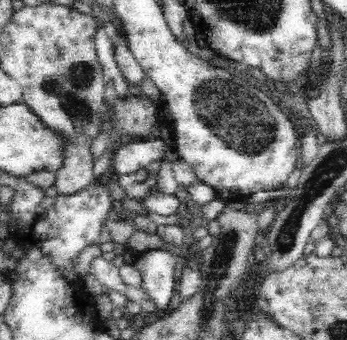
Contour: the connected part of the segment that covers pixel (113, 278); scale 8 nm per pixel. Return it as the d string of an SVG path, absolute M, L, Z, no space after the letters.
M96 256L91 260L88 268L89 274L94 274L100 284L107 286L110 290L130 296L130 301L138 300L138 298L142 298L141 302L148 300L148 296L144 294L144 290L136 292L136 287L132 288L132 285L125 284L122 281L118 273L118 267L114 266L110 260L110 256Z

